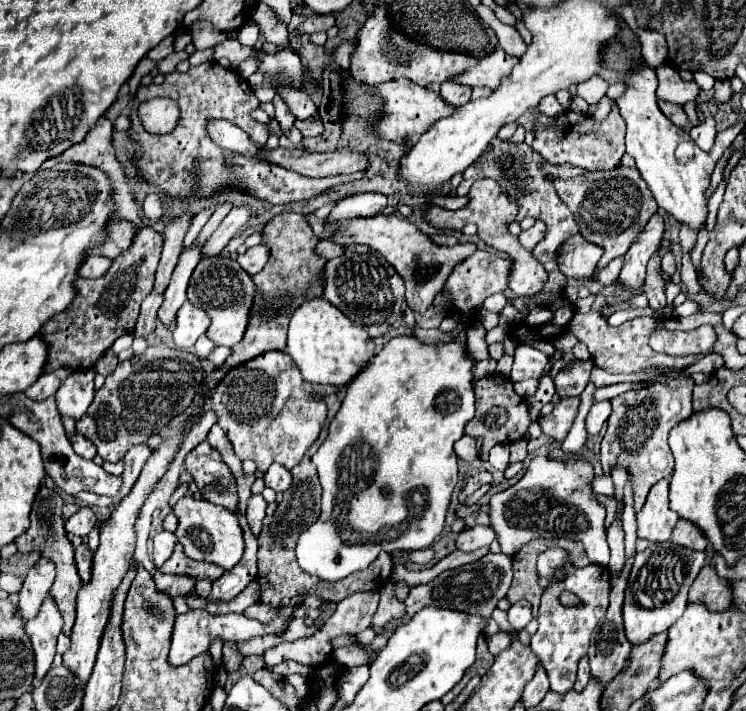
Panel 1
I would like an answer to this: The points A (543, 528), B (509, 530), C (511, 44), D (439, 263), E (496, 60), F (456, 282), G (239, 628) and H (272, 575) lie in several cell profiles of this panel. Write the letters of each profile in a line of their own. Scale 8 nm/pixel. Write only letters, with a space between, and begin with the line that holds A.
A B
C
D
E
F
G
H

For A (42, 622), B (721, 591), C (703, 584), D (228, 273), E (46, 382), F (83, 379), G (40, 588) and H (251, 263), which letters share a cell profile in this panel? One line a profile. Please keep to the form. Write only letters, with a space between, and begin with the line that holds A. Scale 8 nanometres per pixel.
A
B C
D
E
F
G
H

